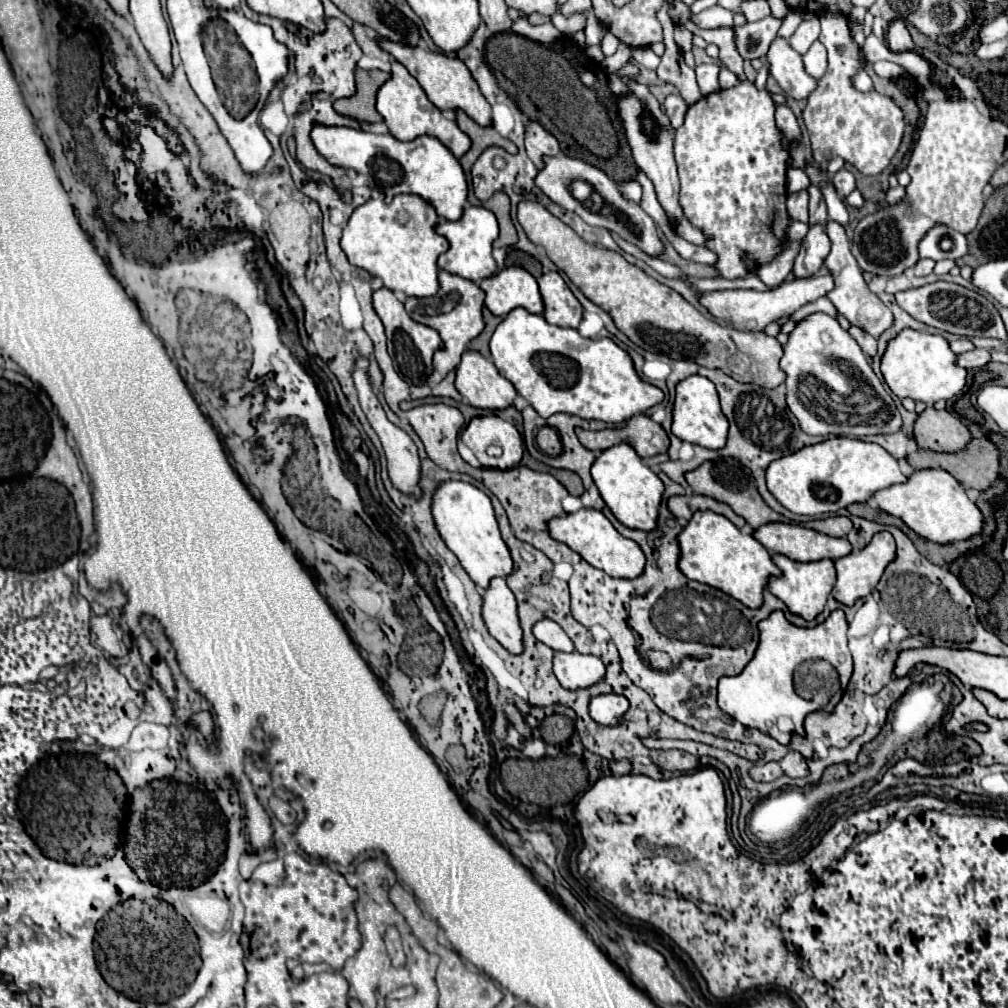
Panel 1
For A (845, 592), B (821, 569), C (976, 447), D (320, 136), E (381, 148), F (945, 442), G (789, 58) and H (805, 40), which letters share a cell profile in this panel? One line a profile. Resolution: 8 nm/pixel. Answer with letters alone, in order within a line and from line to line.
A
B
C
D E
F
G
H

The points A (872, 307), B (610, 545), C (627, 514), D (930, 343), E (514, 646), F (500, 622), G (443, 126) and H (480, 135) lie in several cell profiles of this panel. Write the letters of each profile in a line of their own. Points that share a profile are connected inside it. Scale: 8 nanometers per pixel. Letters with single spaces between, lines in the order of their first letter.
A
B
C
D
E F
G
H

